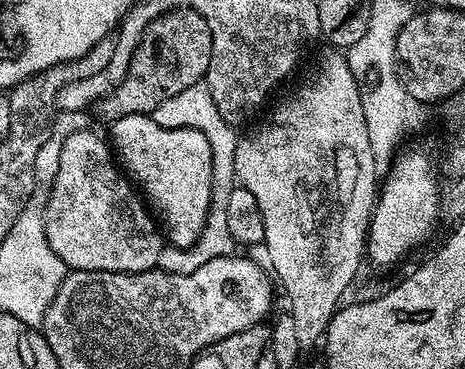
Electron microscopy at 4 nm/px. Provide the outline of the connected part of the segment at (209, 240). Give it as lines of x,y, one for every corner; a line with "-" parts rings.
192,85
187,91
179,91
179,95
171,95
166,101
158,101
151,116
159,127
172,129
194,129
207,135
207,143
211,145
211,167
213,168
213,202
207,211
207,223
199,235
199,239
186,249
162,248
157,268
181,275
190,273
203,263
211,263
211,259
231,257
235,253
235,243
231,239
231,230
227,227
227,199
235,187
235,147
239,140
239,133
234,126
225,122
225,117
219,115
219,107
215,107
215,99
211,95
208,85

